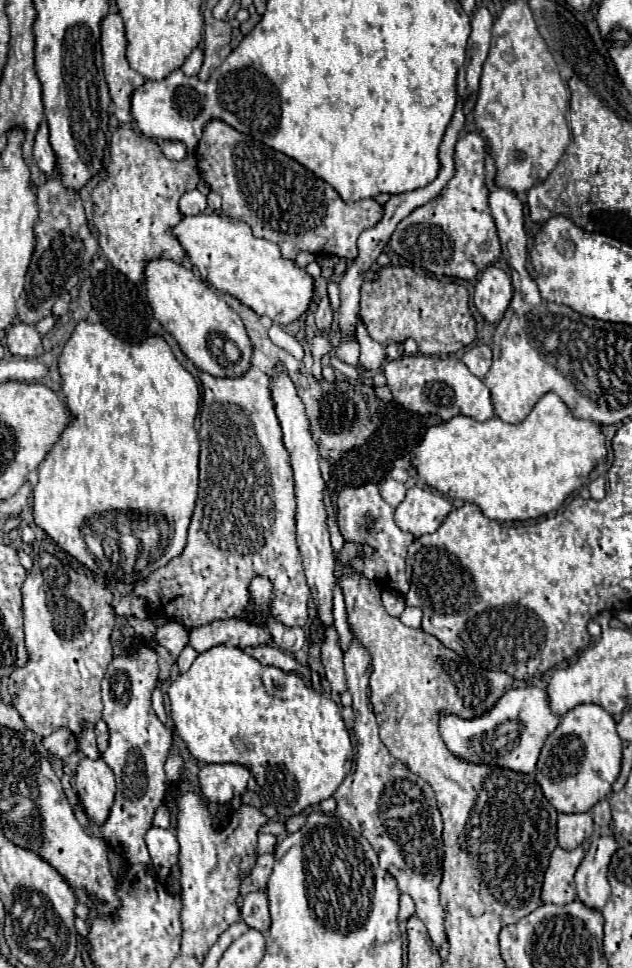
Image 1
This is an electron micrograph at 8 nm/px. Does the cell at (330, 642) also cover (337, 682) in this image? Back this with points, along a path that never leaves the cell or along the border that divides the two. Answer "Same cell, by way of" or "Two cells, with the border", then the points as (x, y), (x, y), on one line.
Same cell, by way of (338, 678)

